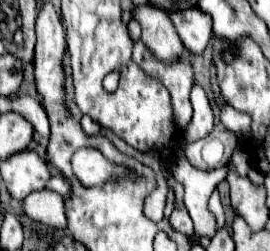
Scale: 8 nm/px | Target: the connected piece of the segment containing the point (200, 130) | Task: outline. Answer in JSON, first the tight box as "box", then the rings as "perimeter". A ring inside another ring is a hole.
{"box":[185,83,213,137],"perimeter":[[[195,83],[191,91],[191,103],[193,103],[193,119],[187,125],[185,137],[207,137],[213,131],[213,109],[205,95],[205,91]]]}

